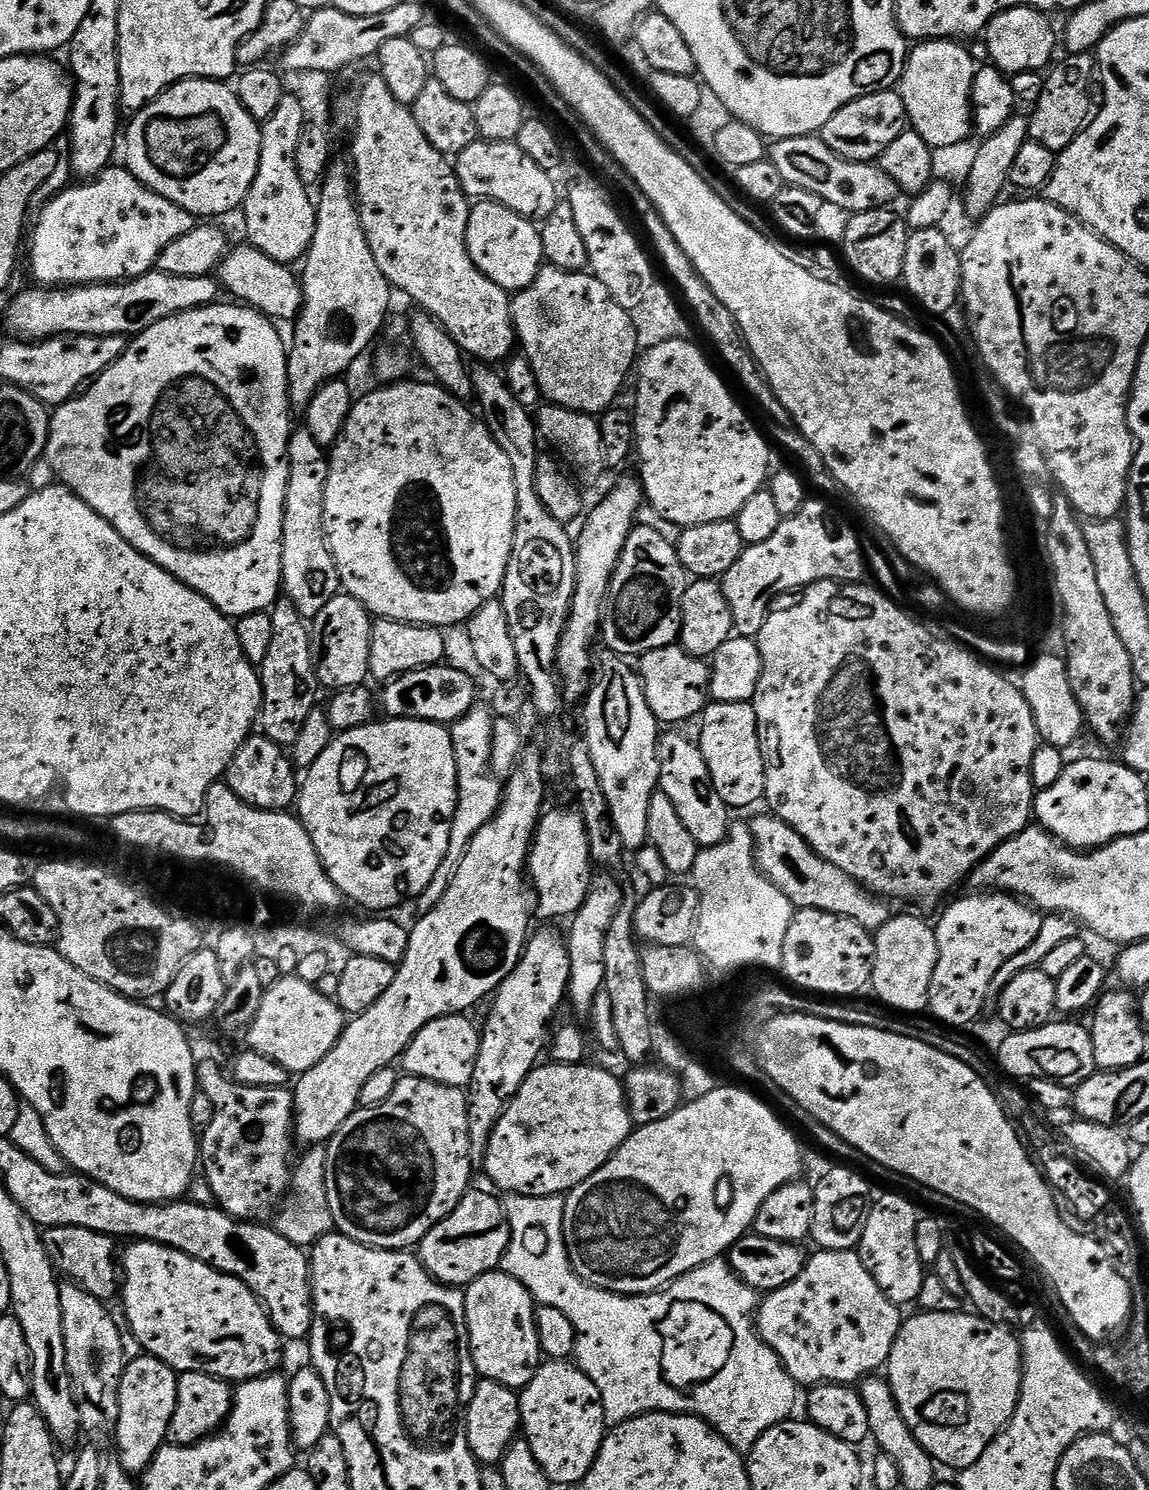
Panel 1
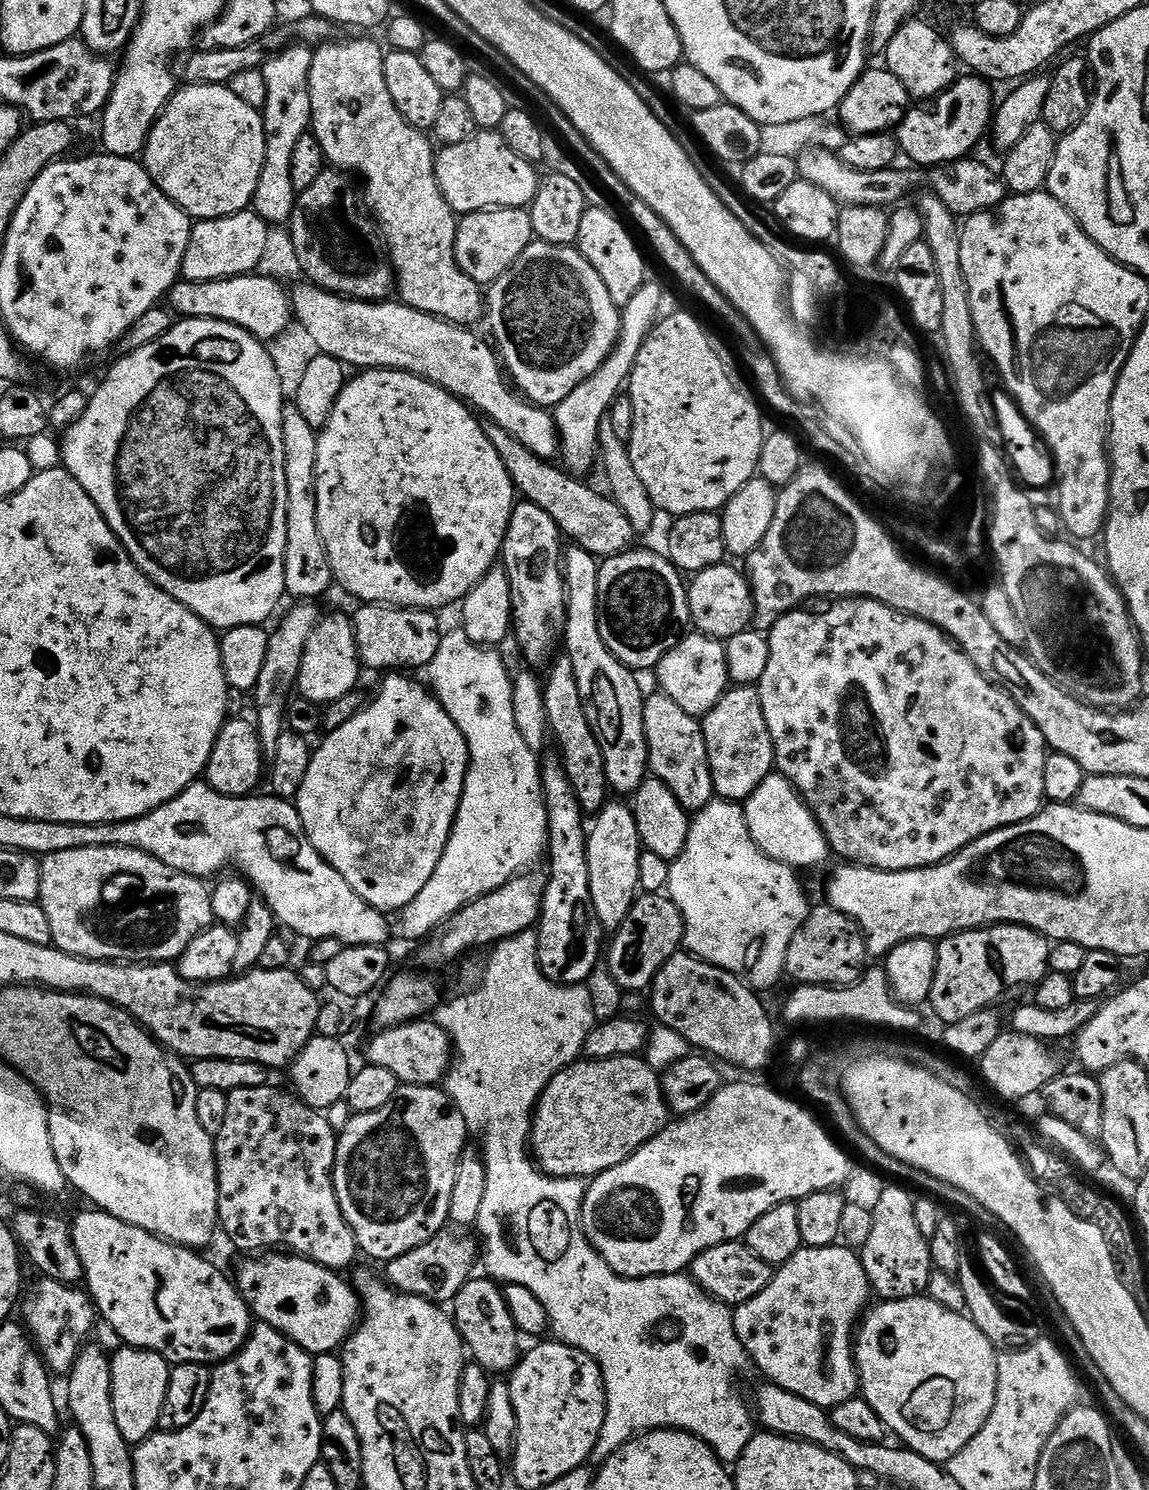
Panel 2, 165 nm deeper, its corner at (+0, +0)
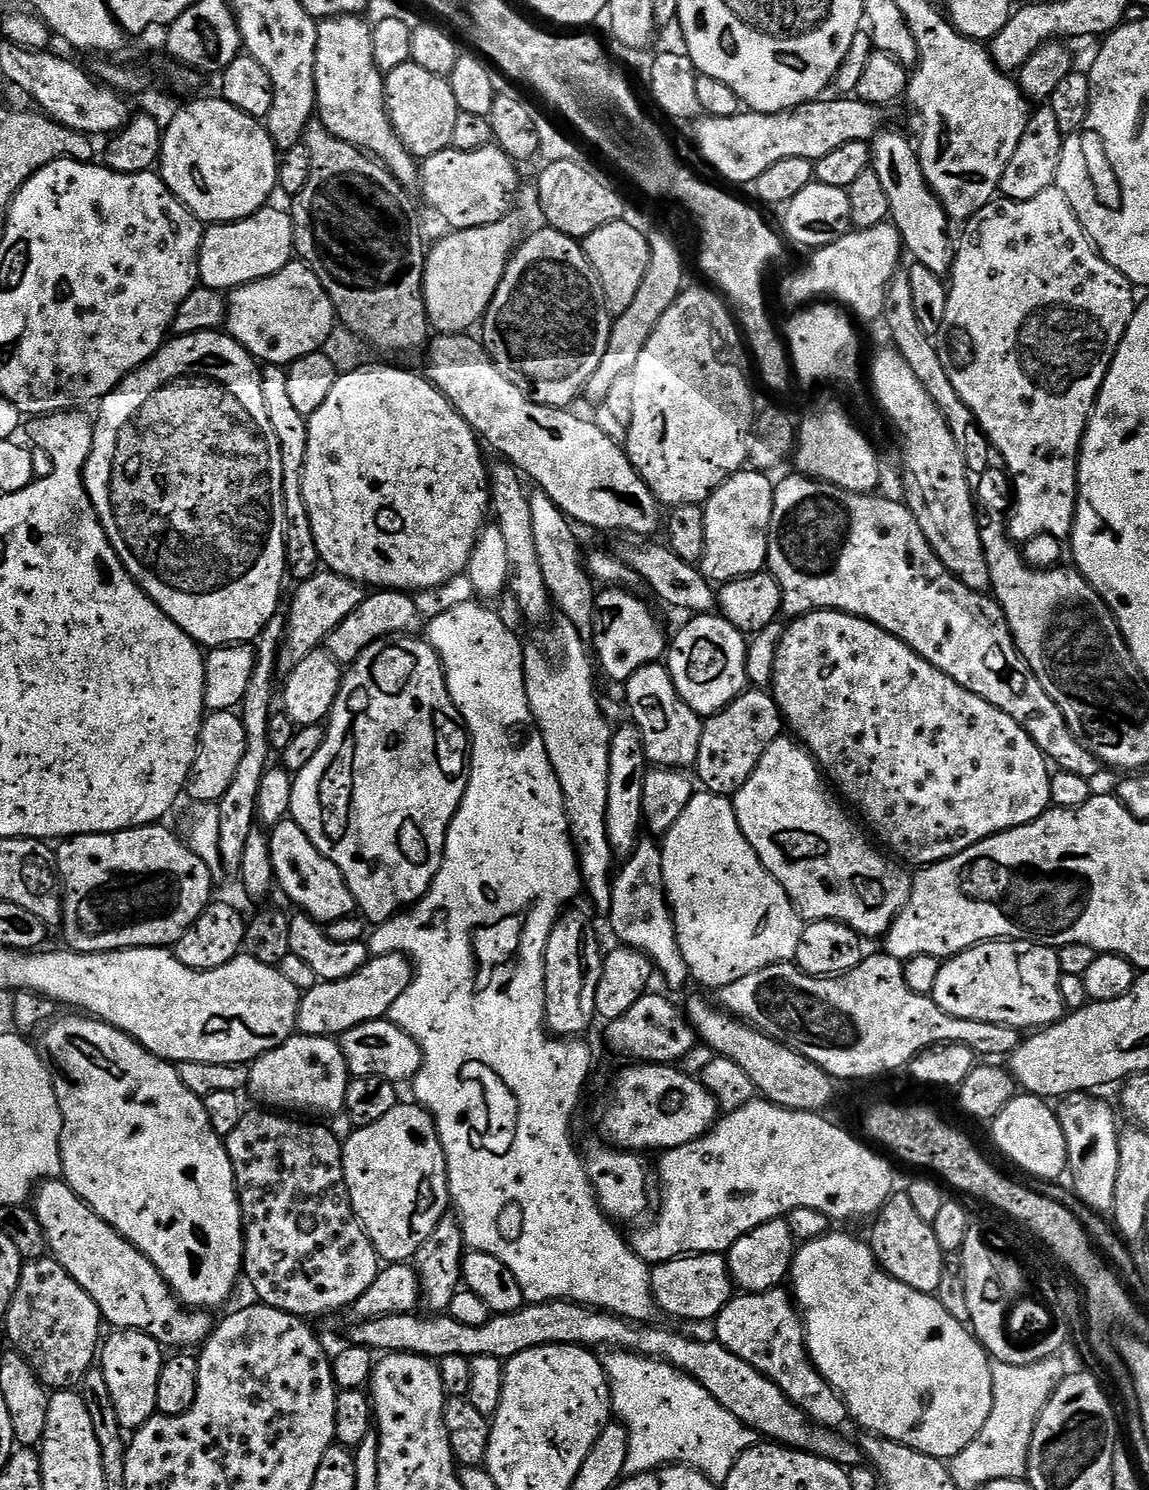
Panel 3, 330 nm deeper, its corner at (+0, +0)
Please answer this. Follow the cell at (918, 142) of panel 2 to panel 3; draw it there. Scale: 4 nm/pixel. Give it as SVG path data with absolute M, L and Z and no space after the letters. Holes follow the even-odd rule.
M821 98L811 100L808 104L799 104L796 108L786 108L782 112L754 112L742 110L737 116L718 118L703 115L699 120L691 121L692 140L700 151L700 156L720 176L725 176L732 184L755 185L756 179L774 162L782 162L782 158L806 158L818 161L826 158L826 154L838 150L838 146L846 146L846 142L871 142L877 132L881 131L885 109L875 104L855 98Z

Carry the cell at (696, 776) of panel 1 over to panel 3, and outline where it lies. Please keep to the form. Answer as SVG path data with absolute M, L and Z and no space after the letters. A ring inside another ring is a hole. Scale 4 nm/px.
M660 662L642 666L642 670L638 670L627 680L626 688L628 708L632 711L630 720L640 729L649 765L691 769L698 758L704 725L702 717L690 706L686 706L686 702L678 694L667 667Z

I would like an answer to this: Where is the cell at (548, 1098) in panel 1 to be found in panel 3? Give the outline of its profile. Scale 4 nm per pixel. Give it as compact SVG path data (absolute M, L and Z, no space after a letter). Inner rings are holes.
M636 1062L633 1068L624 1068L616 1076L616 1085L612 1088L612 1097L600 1116L600 1132L609 1145L621 1150L643 1153L643 1148L660 1148L667 1150L686 1146L686 1142L694 1142L699 1136L705 1136L718 1119L718 1105L714 1097L705 1090L695 1075L687 1076L679 1072L679 1067L666 1064L648 1064Z

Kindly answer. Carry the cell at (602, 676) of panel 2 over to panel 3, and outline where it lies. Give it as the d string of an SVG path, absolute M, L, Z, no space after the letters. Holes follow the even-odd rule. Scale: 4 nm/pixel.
M539 490L533 491L531 495L529 495L529 502L530 502L530 511L531 511L531 521L533 522L535 549L538 552L538 558L541 560L542 575L545 579L546 586L548 587L549 592L551 592L551 598L554 601L555 607L559 610L559 612L561 610L560 614L563 616L563 619L566 619L569 622L571 622L571 624L582 634L591 633L592 616L596 612L596 597L598 595L598 592L597 589L594 587L594 581L592 577L588 575L588 569L586 567L585 561L582 559L582 552L580 556L580 544L578 541L576 541L575 530L577 531L577 529L573 527L568 517L564 515L564 512L560 509L559 506L556 505L556 503L553 502L551 498L549 498L549 496L545 492Z

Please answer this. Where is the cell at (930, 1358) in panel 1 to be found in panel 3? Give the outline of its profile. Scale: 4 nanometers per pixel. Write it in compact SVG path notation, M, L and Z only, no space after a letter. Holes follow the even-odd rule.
M829 1231L827 1236L801 1243L796 1249L796 1255L792 1258L792 1270L790 1273L791 1295L794 1303L802 1313L804 1322L804 1341L808 1347L808 1356L812 1359L812 1365L826 1378L826 1382L848 1405L848 1415L851 1423L864 1428L865 1433L874 1436L884 1436L887 1440L893 1440L899 1444L910 1446L927 1456L933 1456L936 1460L951 1461L952 1457L966 1447L973 1438L986 1426L986 1418L990 1418L990 1410L994 1402L994 1390L992 1389L992 1366L988 1352L982 1347L980 1341L972 1334L968 1324L958 1322L951 1314L946 1314L942 1302L938 1302L935 1295L918 1290L910 1290L902 1282L898 1282L889 1272L885 1272L876 1260L871 1247L844 1232Z

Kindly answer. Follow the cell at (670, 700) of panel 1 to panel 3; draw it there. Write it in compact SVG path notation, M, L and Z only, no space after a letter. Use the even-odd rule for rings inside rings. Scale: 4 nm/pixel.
M696 614L666 648L666 667L678 694L702 718L715 716L749 687L746 674L748 640L719 614Z

